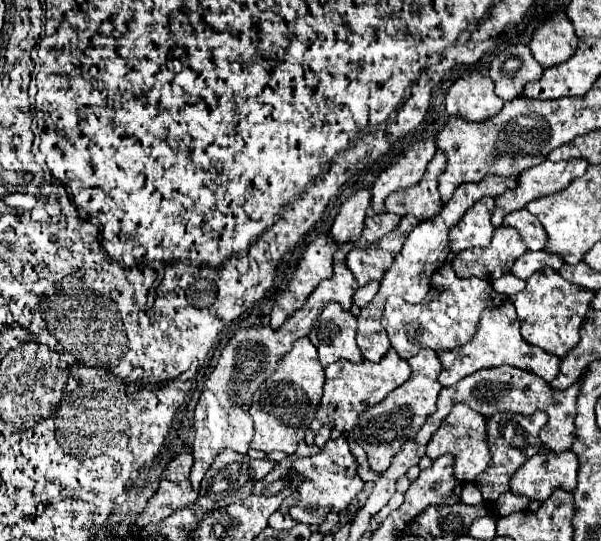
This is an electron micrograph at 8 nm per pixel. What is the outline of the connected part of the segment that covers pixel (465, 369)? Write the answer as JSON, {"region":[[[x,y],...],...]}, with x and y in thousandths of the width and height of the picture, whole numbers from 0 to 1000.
{"region":[[[852,560],[822,571],[822,579],[809,579],[809,586],[802,586],[802,593],[795,597],[795,616],[775,638],[769,638],[769,645],[752,645],[749,652],[729,649],[729,656],[735,667],[735,689],[729,693],[729,704],[735,712],[755,712],[795,682],[815,682],[829,675],[855,675],[915,708],[928,693],[928,682],[932,682],[932,664],[925,656],[908,652],[869,627],[865,593],[855,579]]]}

